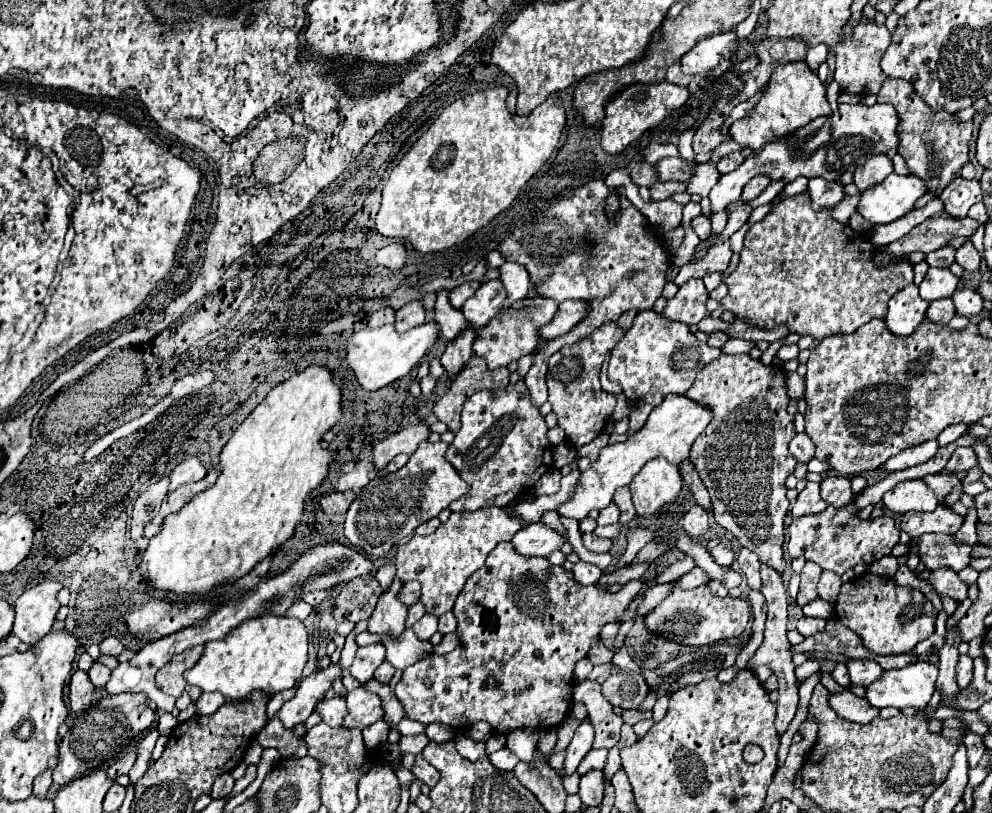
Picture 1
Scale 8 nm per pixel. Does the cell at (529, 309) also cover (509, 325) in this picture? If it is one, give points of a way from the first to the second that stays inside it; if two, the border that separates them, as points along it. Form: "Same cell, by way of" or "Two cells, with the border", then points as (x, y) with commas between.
Same cell, by way of (519, 316)

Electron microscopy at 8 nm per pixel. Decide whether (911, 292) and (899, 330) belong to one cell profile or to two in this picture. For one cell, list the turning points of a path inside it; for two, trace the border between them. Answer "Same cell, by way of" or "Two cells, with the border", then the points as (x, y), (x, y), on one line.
Same cell, by way of (899, 301)

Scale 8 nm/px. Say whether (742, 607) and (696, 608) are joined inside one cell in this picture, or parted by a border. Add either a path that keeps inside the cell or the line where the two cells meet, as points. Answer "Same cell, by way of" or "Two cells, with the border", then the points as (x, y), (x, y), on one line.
Same cell, by way of (719, 616)

